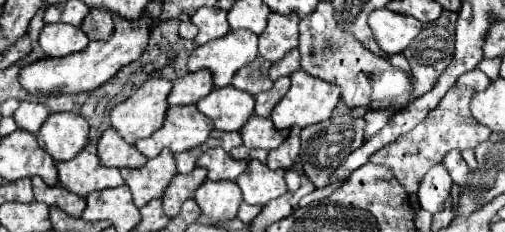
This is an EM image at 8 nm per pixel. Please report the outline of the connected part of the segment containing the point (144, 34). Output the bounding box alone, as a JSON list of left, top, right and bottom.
[19,18,155,94]

